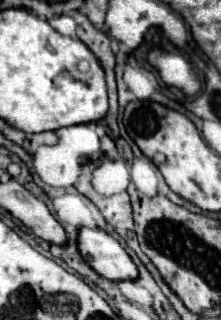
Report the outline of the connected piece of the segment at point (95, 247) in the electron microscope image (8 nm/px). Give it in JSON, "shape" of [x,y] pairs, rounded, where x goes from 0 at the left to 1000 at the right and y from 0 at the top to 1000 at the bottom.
{"shape":[[[371,709],[353,747],[380,816],[462,866],[498,878],[615,878],[624,834],[579,784],[443,709]]]}

